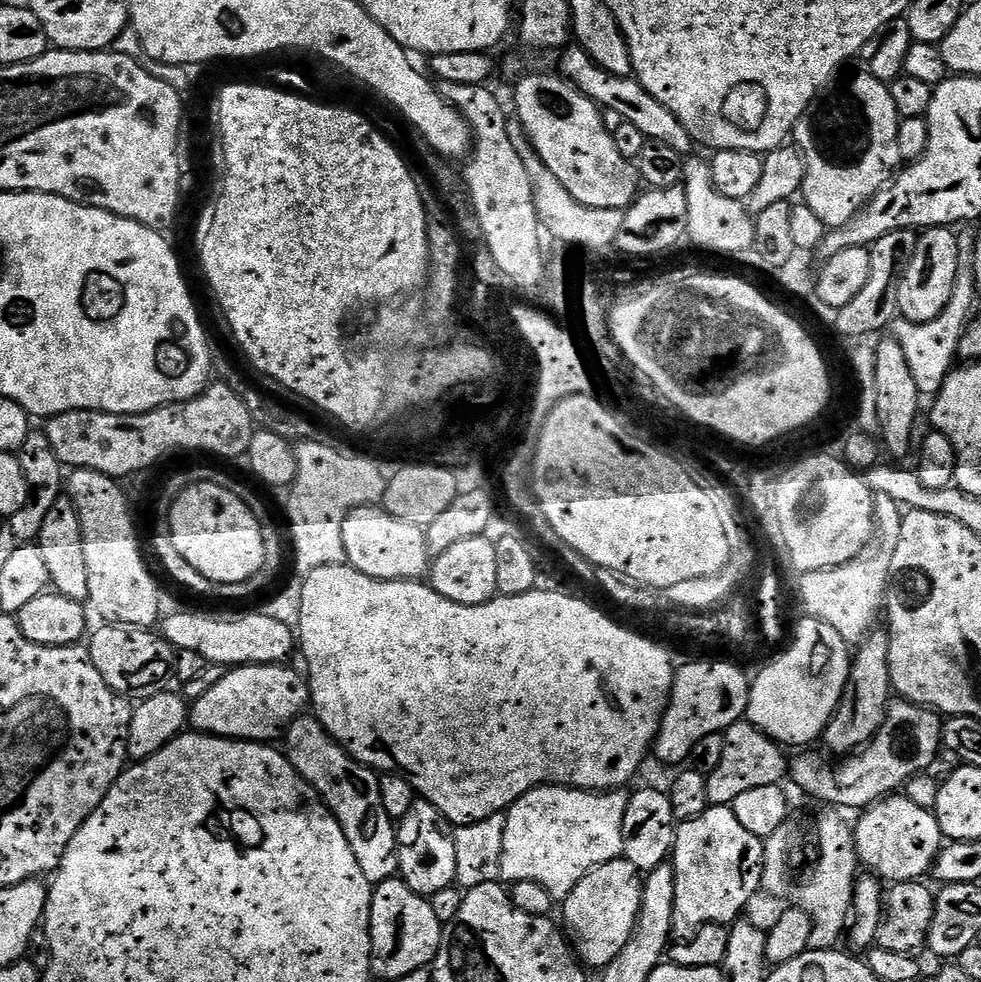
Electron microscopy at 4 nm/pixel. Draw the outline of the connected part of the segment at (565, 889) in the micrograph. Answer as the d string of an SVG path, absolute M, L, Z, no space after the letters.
M546 784L522 794L506 812L505 841L502 845L500 880L538 882L550 890L553 901L562 902L586 874L624 855L624 823L629 793L624 790L589 790L562 784Z

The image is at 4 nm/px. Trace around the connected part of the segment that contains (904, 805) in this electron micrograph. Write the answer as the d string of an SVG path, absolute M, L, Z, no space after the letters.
M893 794L885 796L883 800L863 809L860 821L855 821L854 831L856 834L856 854L861 865L864 864L869 873L875 874L881 881L892 884L905 884L911 880L923 881L924 875L927 877L931 873L932 867L936 864L936 859L940 849L946 843L944 832L940 829L940 823L935 811L918 806L915 802L910 802L906 794Z

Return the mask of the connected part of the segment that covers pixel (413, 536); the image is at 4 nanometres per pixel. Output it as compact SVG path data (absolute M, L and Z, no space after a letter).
M383 507L359 508L348 515L343 527L347 563L362 574L379 580L414 580L427 577L430 572L428 533L421 525L402 522Z

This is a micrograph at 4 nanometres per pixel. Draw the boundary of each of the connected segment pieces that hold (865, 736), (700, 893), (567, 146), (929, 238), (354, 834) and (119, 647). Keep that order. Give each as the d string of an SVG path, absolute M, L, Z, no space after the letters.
M873 631L871 635L869 635L867 639L859 645L858 651L855 653L852 661L852 673L848 676L848 686L844 689L844 699L840 701L840 707L836 709L836 714L828 723L828 729L824 731L822 737L822 744L825 744L830 751L837 752L837 757L840 758L844 758L849 754L855 753L876 737L878 730L884 725L884 719L888 713L890 697L894 692L892 679L888 673L887 631Z
M710 806L702 814L698 814L698 818L690 818L689 820L679 821L676 830L676 841L672 847L670 863L672 869L676 872L676 897L674 898L674 932L680 940L689 940L699 928L704 924L722 924L731 925L733 922L741 919L744 907L751 902L756 896L756 891L761 891L764 882L764 853L766 844L761 837L750 834L750 830L746 830L746 826L742 826L742 822L738 822L738 818L734 814L731 806Z
M559 74L553 76L519 77L520 85L516 88L516 116L532 143L535 159L544 164L544 171L549 177L557 180L559 187L568 192L582 206L601 208L602 210L625 209L632 205L638 195L638 168L635 163L622 154L618 154L618 146L614 146L614 138L610 128L604 125L605 113L597 108L590 98L586 98L573 84Z
M951 227L926 228L916 237L914 258L906 266L896 285L899 315L915 324L934 322L950 302L960 266L960 236Z
M312 714L300 716L288 727L287 740L288 761L342 826L342 834L346 834L358 866L362 866L362 874L366 874L373 886L393 879L400 870L396 849L398 828L390 814L386 814L386 806L382 806L380 776L376 769L355 760Z
M111 622L101 625L97 632L95 629L91 633L86 647L94 666L98 666L102 678L106 678L106 686L110 686L110 690L114 690L120 696L145 698L169 687L168 679L173 679L177 654L177 649L173 648L170 641L146 628Z

